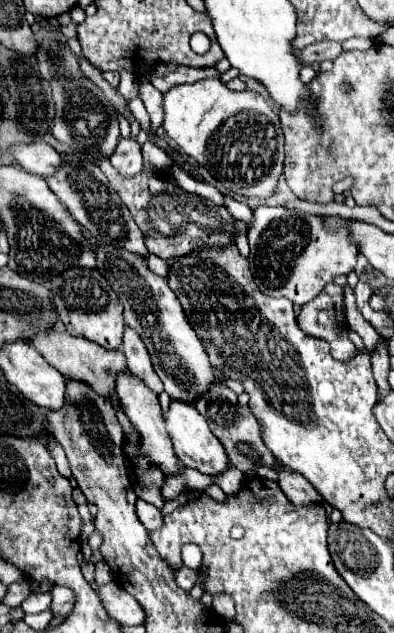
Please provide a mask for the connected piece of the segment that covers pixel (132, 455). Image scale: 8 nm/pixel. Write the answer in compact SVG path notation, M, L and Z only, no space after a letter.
M134 426L124 436L124 458L128 466L128 478L132 478L132 488L136 490L136 496L154 504L156 508L162 508L166 500L160 490L166 478L160 472L160 468L150 462L148 454L142 452L140 434Z

